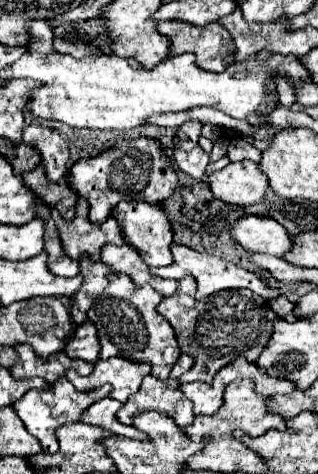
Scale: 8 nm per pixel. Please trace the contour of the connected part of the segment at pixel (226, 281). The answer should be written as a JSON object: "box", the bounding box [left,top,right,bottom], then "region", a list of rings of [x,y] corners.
{"box":[150,244,280,300],"region":[[[172,244],[172,254],[174,254],[174,262],[166,268],[150,268],[150,272],[158,278],[172,278],[172,280],[180,280],[184,276],[192,276],[198,284],[198,290],[196,290],[196,300],[202,300],[210,294],[216,294],[220,290],[228,290],[228,288],[248,288],[252,290],[254,294],[266,298],[266,300],[272,300],[280,294],[280,290],[274,290],[274,288],[268,288],[260,278],[256,278],[252,272],[246,272],[244,268],[232,264],[232,262],[226,262],[226,260],[220,260],[218,256],[212,256],[212,254],[206,254],[206,252],[196,252],[196,250],[190,250],[186,246],[178,246],[178,244]]]}

